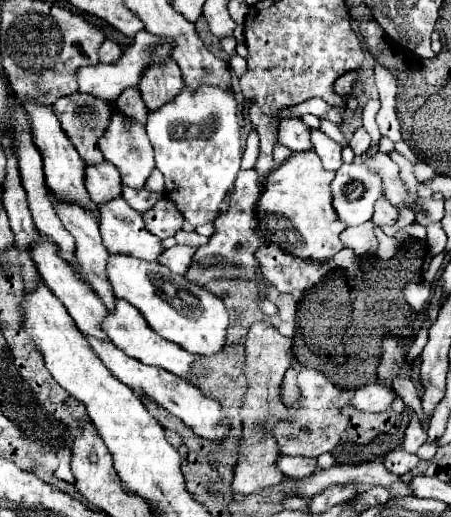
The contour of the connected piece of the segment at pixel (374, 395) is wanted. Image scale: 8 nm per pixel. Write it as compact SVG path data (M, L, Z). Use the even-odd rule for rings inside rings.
M372 383L372 385L364 385L364 387L356 389L354 399L352 399L352 405L358 407L360 411L382 413L382 411L390 409L392 397L394 397L392 391L388 391L380 383Z

